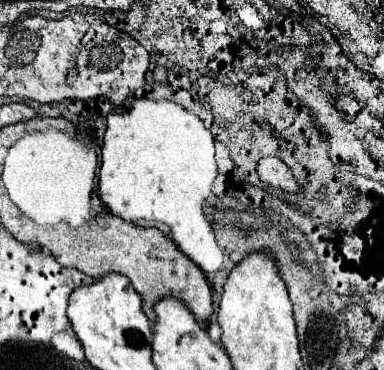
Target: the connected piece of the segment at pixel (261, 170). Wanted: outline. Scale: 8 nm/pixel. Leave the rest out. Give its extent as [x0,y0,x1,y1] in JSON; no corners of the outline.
[258,156,300,192]

